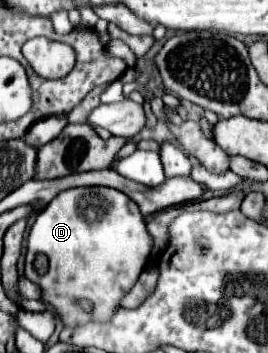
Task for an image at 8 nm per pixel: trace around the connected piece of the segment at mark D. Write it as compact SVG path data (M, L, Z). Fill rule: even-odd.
M87 186L87 188L69 188L57 194L35 218L29 238L27 238L27 256L25 256L25 278L41 288L41 302L49 304L57 318L65 326L83 326L87 322L107 322L117 312L121 298L133 288L135 280L141 276L149 254L153 250L153 238L147 232L145 218L139 206L115 188ZM43 252L49 256L49 272L37 274L33 270L35 256ZM87 298L93 302L91 312L83 312L75 300Z

